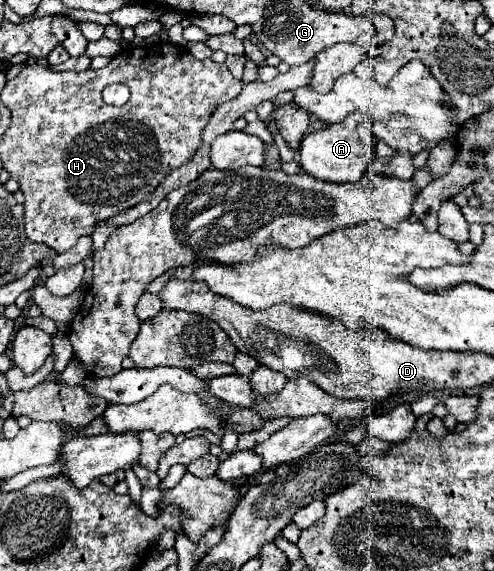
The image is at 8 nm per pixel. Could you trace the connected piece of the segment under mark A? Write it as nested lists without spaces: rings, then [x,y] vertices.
[[[351,112],[343,122],[307,134],[299,146],[299,164],[305,174],[323,182],[333,182],[333,184],[357,182],[371,164],[371,160],[375,158],[375,144],[377,138],[371,132],[369,122],[365,120],[365,114]]]

